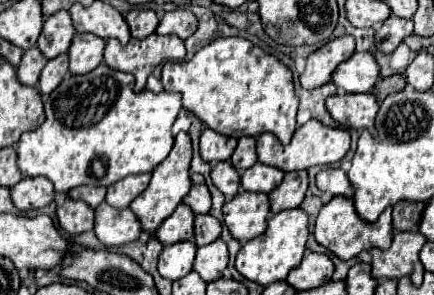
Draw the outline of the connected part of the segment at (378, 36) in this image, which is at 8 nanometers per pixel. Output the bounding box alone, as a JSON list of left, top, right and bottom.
[375,16,413,54]

